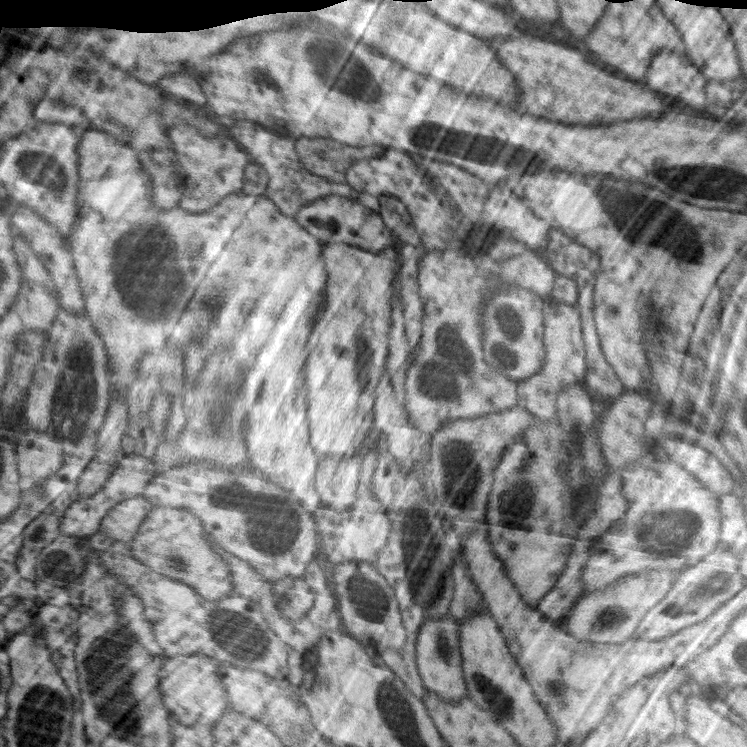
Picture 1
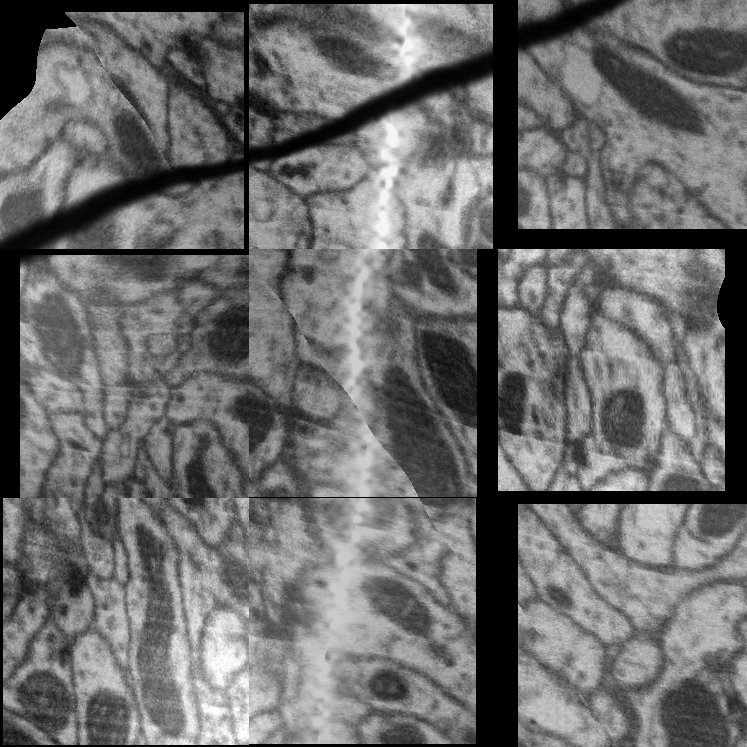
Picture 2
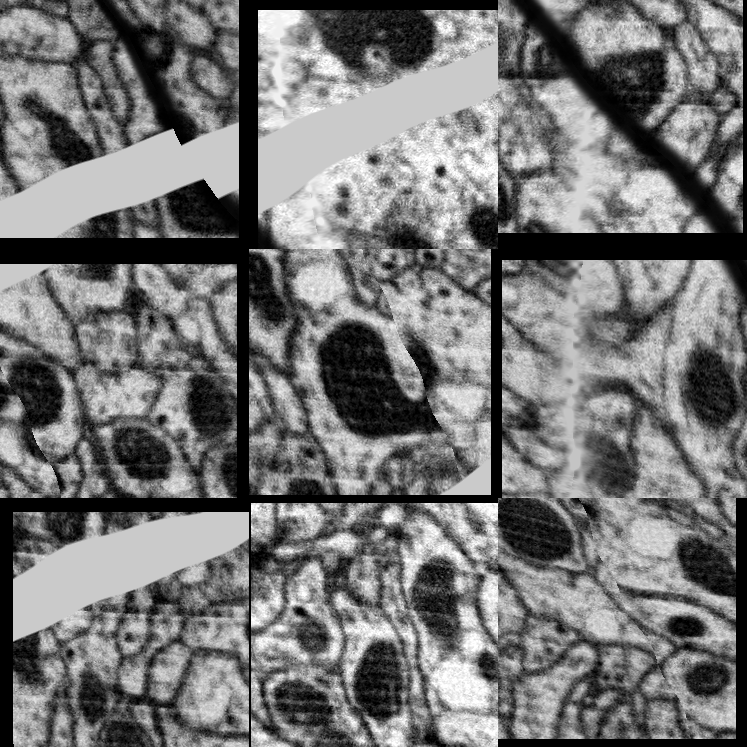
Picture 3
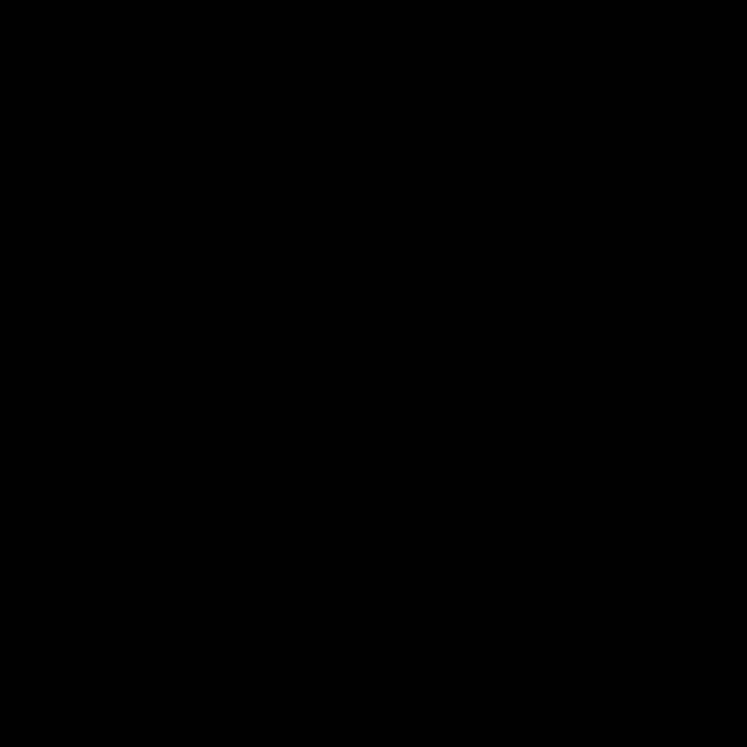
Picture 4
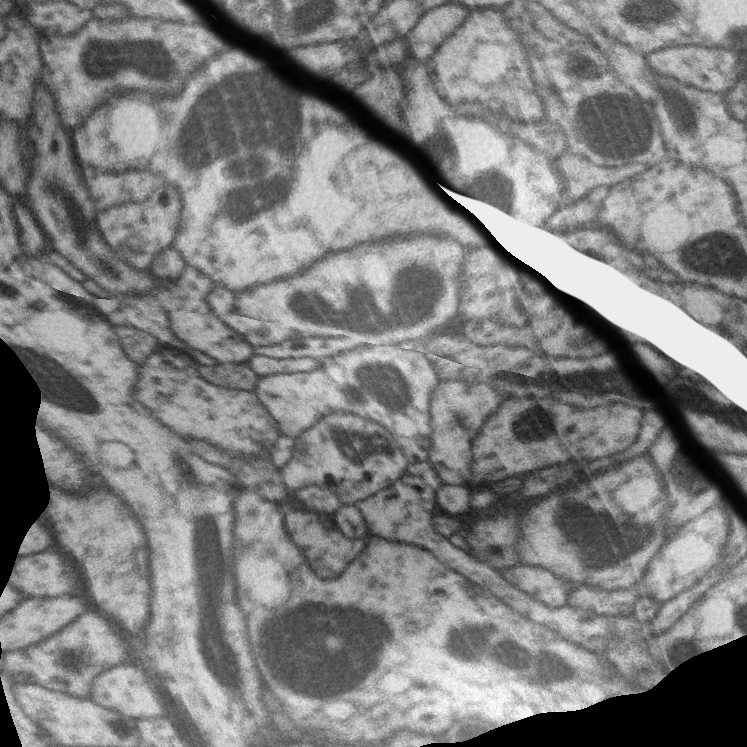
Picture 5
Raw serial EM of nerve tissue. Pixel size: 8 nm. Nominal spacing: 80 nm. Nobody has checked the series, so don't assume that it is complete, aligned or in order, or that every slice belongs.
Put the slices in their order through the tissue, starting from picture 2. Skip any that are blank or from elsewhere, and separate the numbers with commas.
2, 1, 3, 5

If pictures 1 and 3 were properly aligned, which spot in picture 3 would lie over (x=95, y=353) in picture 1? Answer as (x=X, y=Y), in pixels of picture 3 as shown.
(x=323, y=459)

